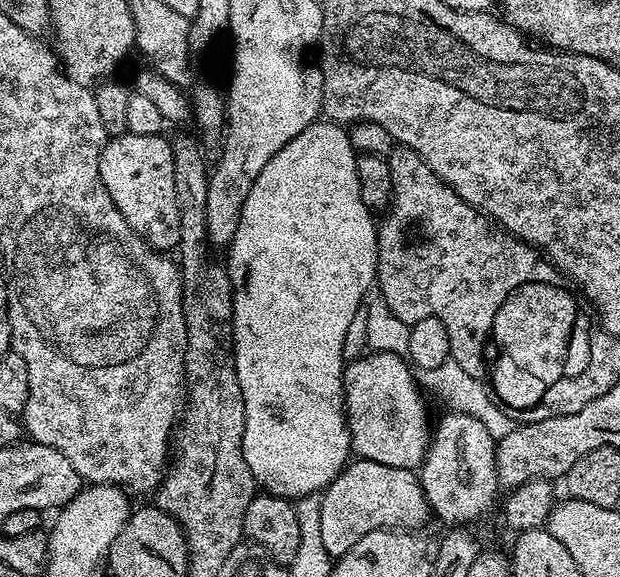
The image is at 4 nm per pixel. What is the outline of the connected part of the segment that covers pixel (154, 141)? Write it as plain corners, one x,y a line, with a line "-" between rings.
126,131
120,137
109,137
101,152
99,171
107,191
129,226
152,249
173,251
180,246
175,167
169,141
164,136
135,135

